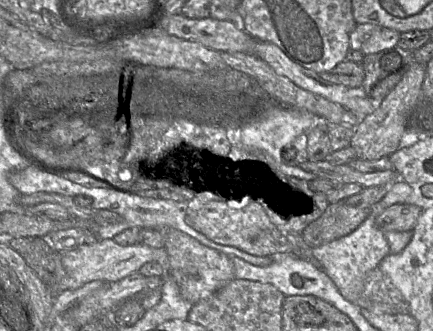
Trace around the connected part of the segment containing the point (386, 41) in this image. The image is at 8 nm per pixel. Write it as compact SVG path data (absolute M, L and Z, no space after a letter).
M357 24L350 34L350 49L364 55L378 53L397 46L399 32L376 24Z

